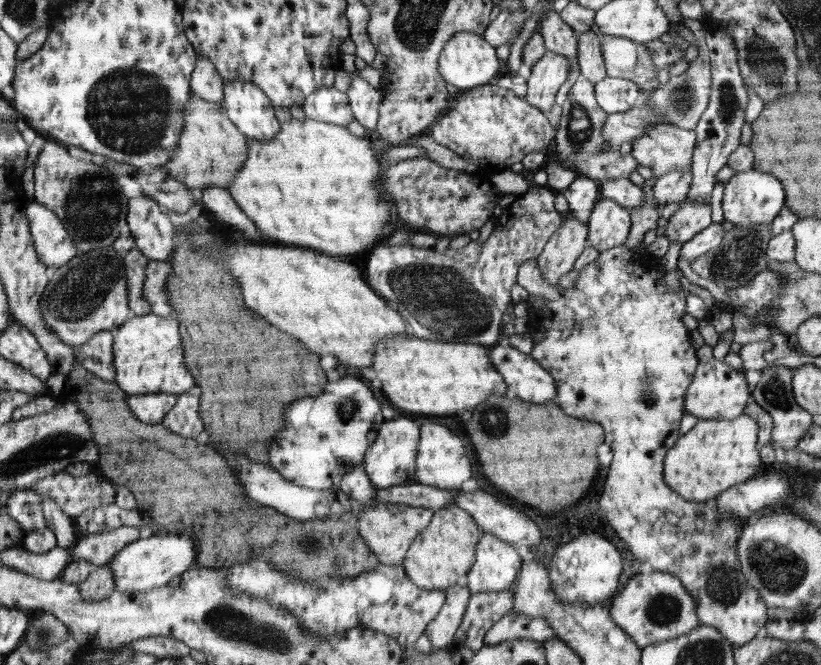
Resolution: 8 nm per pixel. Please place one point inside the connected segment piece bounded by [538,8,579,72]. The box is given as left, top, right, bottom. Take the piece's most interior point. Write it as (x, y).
(559, 37)

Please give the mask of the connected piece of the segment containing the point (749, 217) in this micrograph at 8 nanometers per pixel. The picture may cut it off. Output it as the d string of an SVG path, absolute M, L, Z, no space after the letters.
M754 168L742 172L735 171L735 175L730 177L724 186L722 212L724 219L735 226L770 225L784 205L784 190L780 180L776 180L776 176L767 172L757 171Z

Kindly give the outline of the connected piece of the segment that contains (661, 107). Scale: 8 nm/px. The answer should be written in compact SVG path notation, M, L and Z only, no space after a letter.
M702 44L702 58L696 57L680 76L664 76L656 90L642 96L642 99L634 108L626 112L608 115L601 126L601 135L610 145L623 148L626 143L632 142L658 121L669 122L678 128L694 131L709 103L711 85L711 60L708 60L708 50Z

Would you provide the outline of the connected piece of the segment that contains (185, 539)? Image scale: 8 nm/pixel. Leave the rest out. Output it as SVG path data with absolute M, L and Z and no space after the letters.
M161 531L159 534L127 544L123 551L108 563L108 567L113 572L115 590L136 593L166 586L176 576L182 576L184 571L198 568L196 558L198 558L198 551L191 536Z

